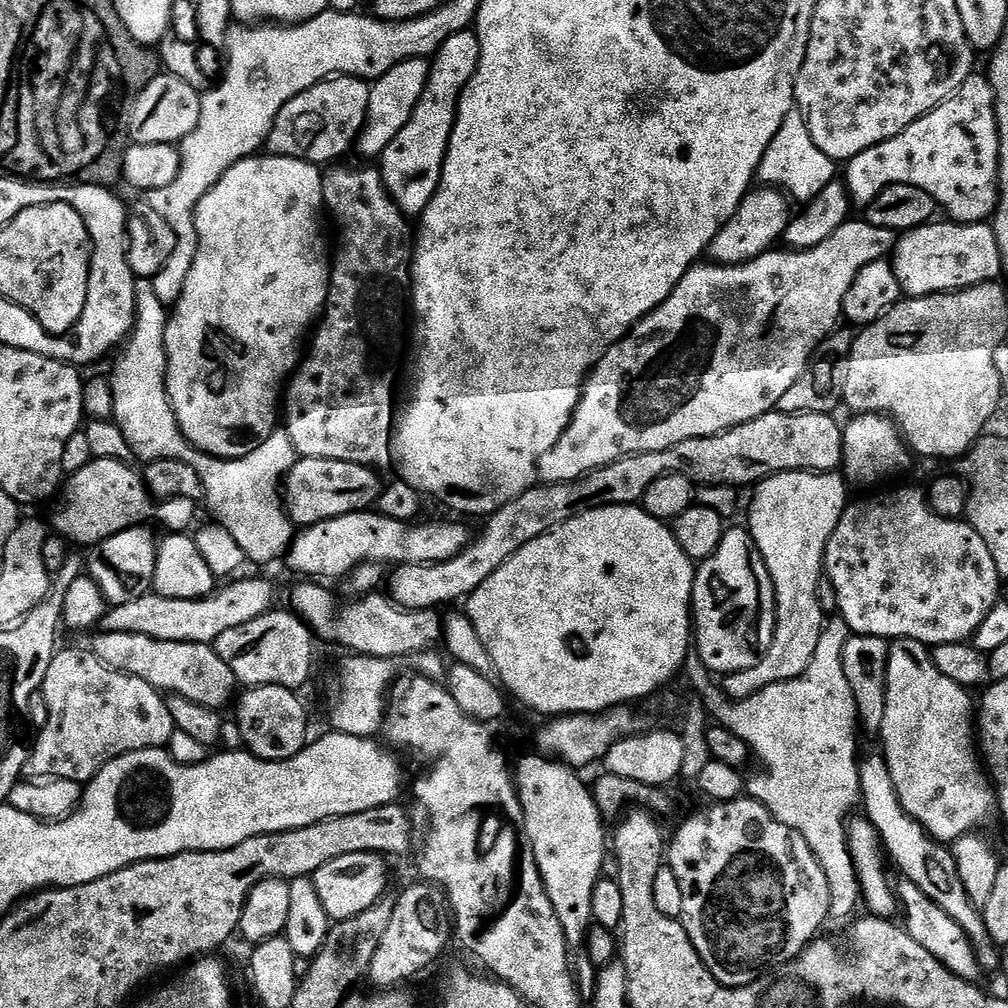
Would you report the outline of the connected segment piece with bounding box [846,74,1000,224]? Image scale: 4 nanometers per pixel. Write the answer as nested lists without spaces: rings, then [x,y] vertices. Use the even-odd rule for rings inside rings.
[[[973,74],[957,92],[930,110],[918,122],[914,122],[902,134],[862,150],[854,159],[847,161],[848,195],[851,203],[866,206],[878,198],[883,188],[895,184],[918,186],[930,194],[941,209],[948,211],[947,219],[957,224],[979,224],[987,221],[995,213],[1000,197],[1000,135],[996,129],[996,96],[992,92],[992,82],[987,75]]]

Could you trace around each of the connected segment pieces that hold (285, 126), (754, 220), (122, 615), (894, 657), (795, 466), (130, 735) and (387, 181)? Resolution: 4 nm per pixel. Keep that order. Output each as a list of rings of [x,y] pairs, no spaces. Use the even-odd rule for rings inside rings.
[[[337,76],[315,84],[282,106],[268,135],[267,151],[274,156],[298,158],[317,166],[328,166],[339,161],[336,159],[353,151],[357,143],[367,118],[370,94],[369,81],[360,80],[357,76]]]
[[[760,186],[749,191],[736,213],[724,222],[715,238],[708,243],[707,255],[718,264],[745,264],[758,258],[775,245],[772,244],[775,240],[783,237],[790,219],[788,204],[789,197],[775,188]]]
[[[236,578],[225,583],[228,584],[225,588],[223,585],[211,596],[204,596],[200,600],[162,598],[149,594],[142,598],[134,598],[134,602],[122,602],[105,611],[102,621],[103,631],[146,634],[146,638],[158,638],[162,642],[215,645],[216,639],[226,634],[226,630],[234,630],[234,626],[254,622],[254,618],[264,615],[273,607],[270,581],[240,579]]]
[[[894,640],[891,641],[888,650],[888,673],[886,674],[886,712],[882,714],[882,726],[878,733],[879,739],[884,739],[882,755],[890,770],[890,778],[898,790],[898,798],[909,814],[925,828],[935,840],[951,842],[959,836],[967,836],[975,833],[976,828],[997,807],[998,801],[994,791],[994,785],[982,763],[981,753],[978,751],[978,740],[974,735],[974,700],[971,700],[969,689],[964,688],[958,682],[946,678],[942,670],[932,661],[929,645],[919,644],[917,640]]]
[[[773,410],[717,436],[678,442],[678,446],[657,452],[624,456],[570,482],[541,483],[487,517],[480,537],[468,543],[462,554],[437,564],[395,565],[386,580],[387,595],[398,606],[415,612],[427,608],[436,610],[441,607],[439,604],[452,604],[455,600],[467,601],[474,590],[478,590],[478,586],[482,586],[482,582],[486,582],[486,578],[490,578],[506,558],[522,550],[526,542],[534,542],[534,538],[565,524],[580,512],[589,512],[591,508],[639,505],[646,490],[650,490],[650,482],[658,482],[658,478],[670,474],[682,474],[697,486],[728,485],[739,489],[740,484],[752,486],[779,472],[835,472],[844,459],[844,434],[841,425],[836,425],[836,418],[832,414],[788,416],[785,412]]]
[[[64,648],[53,655],[46,670],[42,693],[49,706],[49,718],[39,729],[36,745],[31,745],[28,761],[24,763],[23,775],[39,782],[45,778],[70,780],[74,784],[87,785],[108,763],[127,752],[164,748],[176,731],[168,713],[165,697],[150,682],[134,678],[125,672],[115,672],[103,664],[92,651],[80,648]]]
[[[473,29],[460,31],[442,44],[432,58],[427,84],[412,112],[412,116],[410,116],[410,120],[406,122],[404,128],[385,148],[380,157],[378,167],[387,192],[392,195],[392,201],[400,207],[401,212],[409,218],[416,218],[423,214],[426,206],[434,198],[434,194],[440,187],[441,170],[444,168],[445,152],[448,149],[450,134],[456,121],[457,106],[460,103],[460,96],[464,92],[464,88],[473,74],[476,73],[479,57],[480,43]]]

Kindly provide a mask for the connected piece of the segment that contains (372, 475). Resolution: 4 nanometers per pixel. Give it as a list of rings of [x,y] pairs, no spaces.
[[[299,457],[282,485],[284,510],[297,529],[303,530],[342,514],[367,512],[379,501],[381,473],[358,462],[338,462],[334,458]]]

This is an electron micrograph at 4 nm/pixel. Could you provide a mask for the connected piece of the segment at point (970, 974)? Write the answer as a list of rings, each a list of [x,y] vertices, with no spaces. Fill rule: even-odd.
[[[904,878],[899,882],[901,884],[895,885],[895,891],[899,897],[902,917],[904,916],[902,924],[907,928],[910,938],[914,938],[914,942],[922,942],[922,946],[926,946],[926,950],[930,950],[930,954],[934,954],[934,958],[938,958],[938,962],[942,962],[942,966],[946,966],[946,970],[950,970],[958,978],[979,981],[982,969],[976,957],[976,948],[970,942],[966,930],[962,930],[962,926],[958,926],[958,922],[954,922],[954,918],[950,918],[950,914],[946,914],[942,906],[926,898],[926,894],[918,890],[914,881]]]

